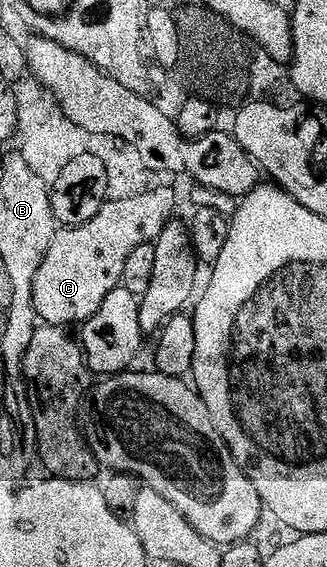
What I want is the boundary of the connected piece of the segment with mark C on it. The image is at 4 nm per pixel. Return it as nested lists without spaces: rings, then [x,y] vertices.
[[[160,186],[157,190],[134,192],[129,199],[108,200],[96,216],[88,223],[71,228],[57,229],[52,247],[44,254],[42,264],[32,281],[32,306],[36,309],[36,317],[41,323],[61,328],[72,328],[77,324],[88,322],[102,308],[102,300],[110,296],[116,287],[122,283],[122,268],[126,268],[126,260],[134,248],[145,244],[152,244],[168,222],[173,220],[172,209],[176,206],[176,194],[166,187]]]

